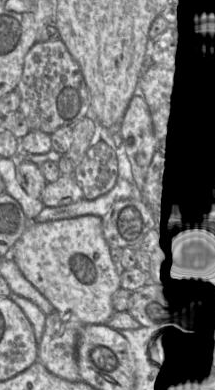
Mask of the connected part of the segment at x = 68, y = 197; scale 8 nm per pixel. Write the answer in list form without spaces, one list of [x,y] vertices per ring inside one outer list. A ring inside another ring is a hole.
[[[63,174],[54,182],[47,182],[41,194],[41,201],[46,207],[64,206],[83,198],[83,190],[74,176]]]

